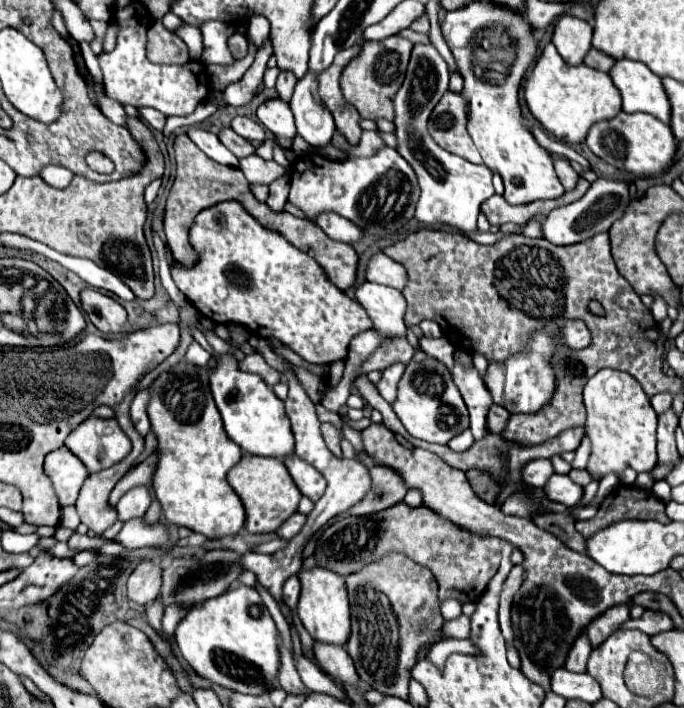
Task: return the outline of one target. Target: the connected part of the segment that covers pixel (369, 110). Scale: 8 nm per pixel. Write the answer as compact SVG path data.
M390 36L380 42L368 40L362 44L358 58L352 58L352 62L344 68L344 74L340 76L342 94L348 104L356 106L362 118L370 118L370 120L386 118L394 122L392 98L396 96L396 90L404 82L406 66L410 60L410 50L412 50L412 42L398 38L398 36Z

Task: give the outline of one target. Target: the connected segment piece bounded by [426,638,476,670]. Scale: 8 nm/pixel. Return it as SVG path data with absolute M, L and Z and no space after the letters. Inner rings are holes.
M448 638L448 640L436 642L436 644L430 648L430 652L426 654L426 660L430 660L438 670L442 670L446 658L448 658L452 652L464 652L464 654L472 652L472 654L476 654L474 650L476 650L474 644L468 642L468 640L450 640L450 638Z

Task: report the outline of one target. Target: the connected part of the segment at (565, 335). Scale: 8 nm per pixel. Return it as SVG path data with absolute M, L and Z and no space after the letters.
M570 320L566 322L566 326L562 328L562 338L560 344L572 346L572 348L584 348L590 344L590 332L584 326L582 320Z

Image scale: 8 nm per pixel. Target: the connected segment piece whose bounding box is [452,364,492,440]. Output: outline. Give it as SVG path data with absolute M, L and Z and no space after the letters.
M456 364L452 368L452 378L460 388L460 394L468 406L470 430L474 434L474 440L480 440L488 434L486 420L488 420L488 410L492 406L492 394L488 394L484 380L478 376L474 368L464 368Z

